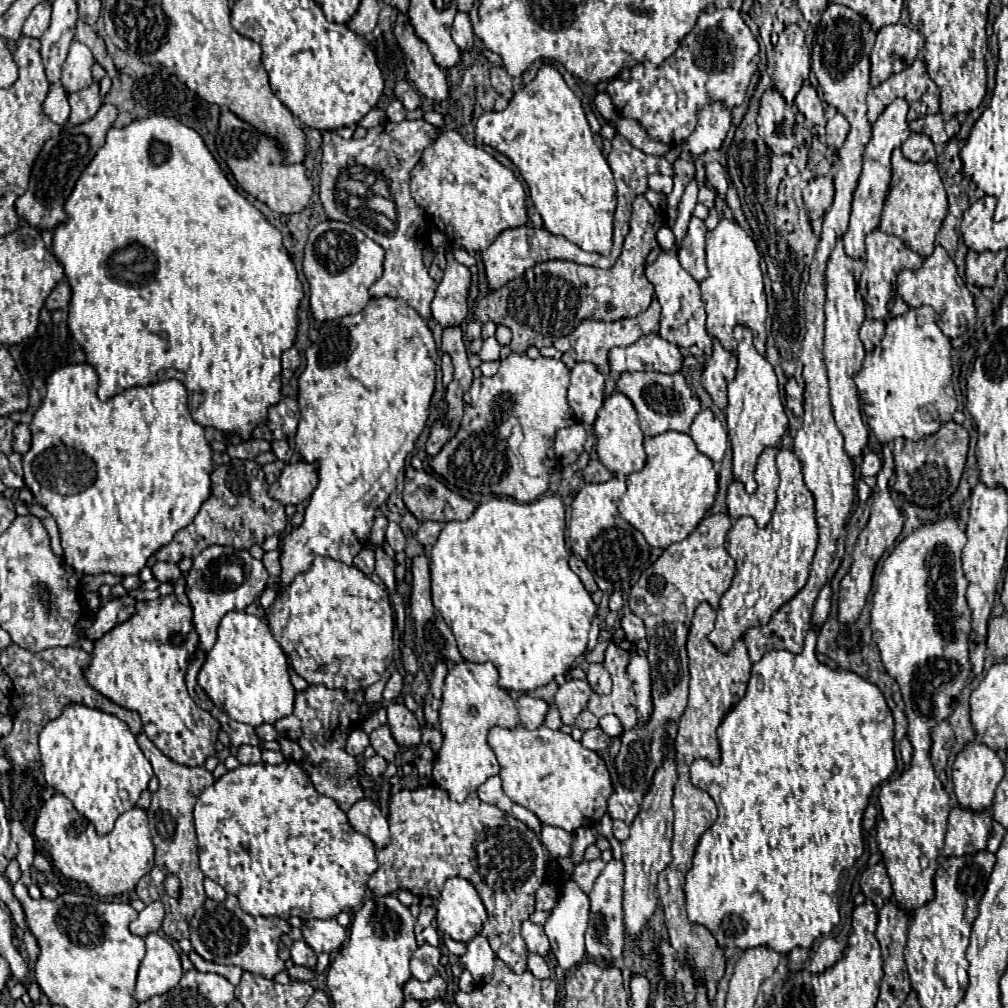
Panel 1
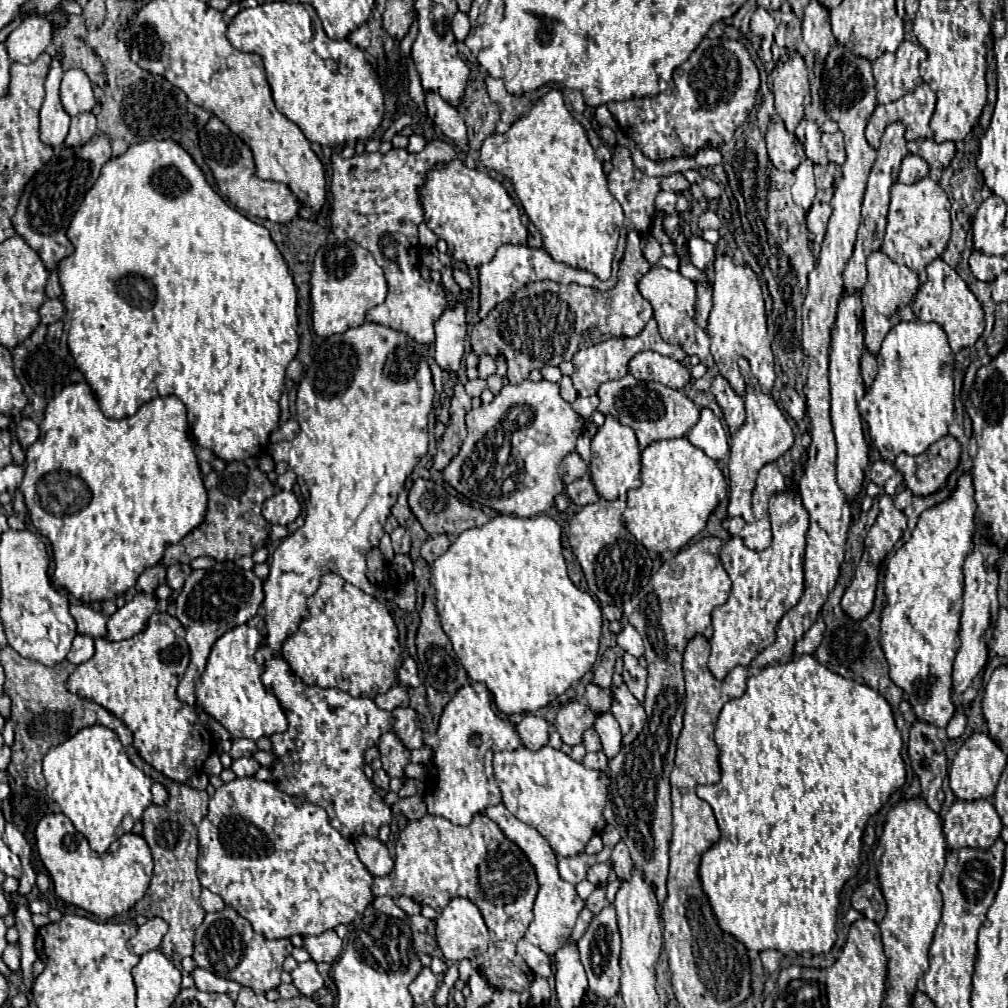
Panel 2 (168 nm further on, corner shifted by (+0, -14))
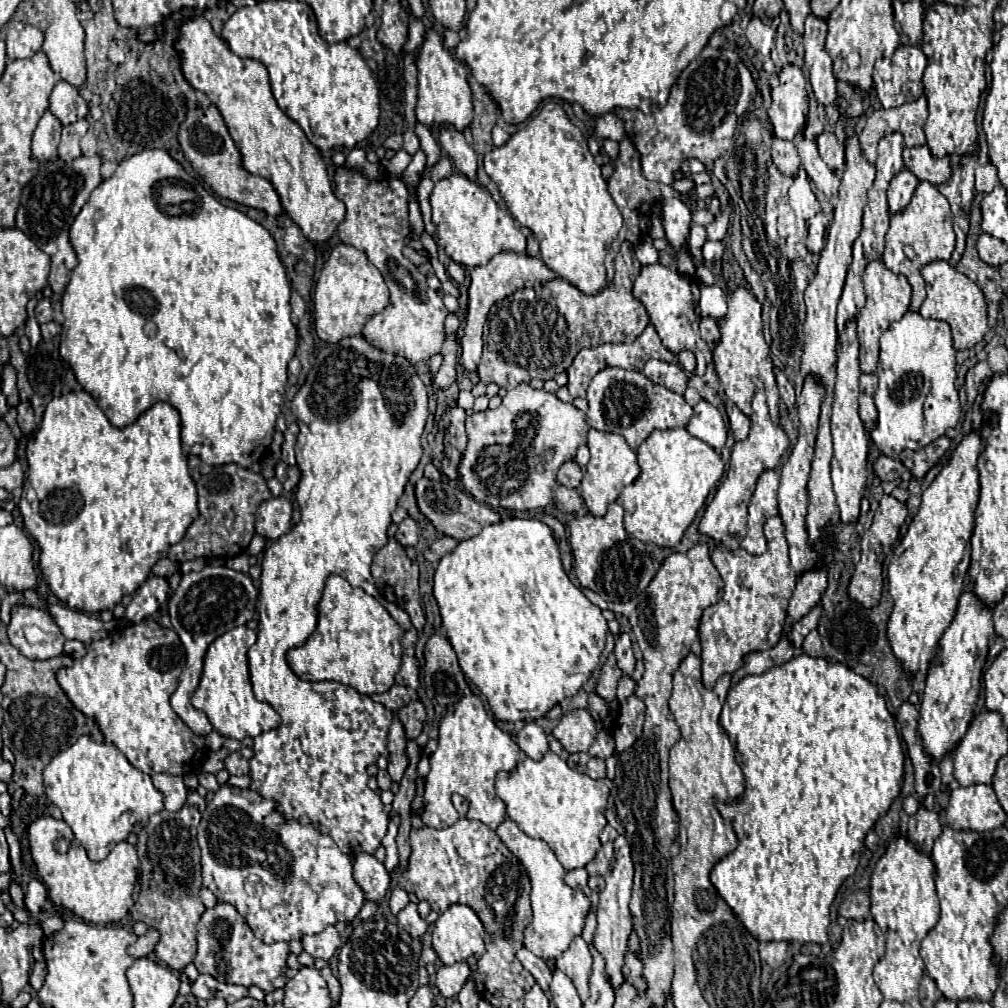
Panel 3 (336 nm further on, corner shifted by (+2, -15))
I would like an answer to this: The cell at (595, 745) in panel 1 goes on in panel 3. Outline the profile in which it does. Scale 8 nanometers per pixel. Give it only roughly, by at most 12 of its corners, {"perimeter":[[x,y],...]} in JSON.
{"perimeter":[[590,758],[586,774],[590,778],[604,778],[604,760]]}

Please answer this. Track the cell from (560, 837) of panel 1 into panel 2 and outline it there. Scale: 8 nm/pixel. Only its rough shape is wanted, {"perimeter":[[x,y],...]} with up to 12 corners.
{"perimeter":[[594,855],[558,857],[560,877],[572,885],[586,879]]}

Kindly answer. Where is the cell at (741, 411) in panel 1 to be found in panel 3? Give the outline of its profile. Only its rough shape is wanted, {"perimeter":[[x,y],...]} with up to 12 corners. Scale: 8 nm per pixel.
{"perimeter":[[754,380],[750,434],[730,468],[700,532],[738,548],[758,476],[774,468],[790,440],[770,420]]}

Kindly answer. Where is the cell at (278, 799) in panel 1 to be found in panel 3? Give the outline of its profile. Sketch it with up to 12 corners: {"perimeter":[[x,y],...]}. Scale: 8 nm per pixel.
{"perimeter":[[220,786],[204,886],[266,944],[352,922],[352,858]]}

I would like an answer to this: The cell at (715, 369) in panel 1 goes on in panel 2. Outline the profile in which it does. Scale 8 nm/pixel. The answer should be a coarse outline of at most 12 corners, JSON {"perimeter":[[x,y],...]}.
{"perimeter":[[722,375],[712,393],[724,411],[730,433],[746,421],[744,399]]}

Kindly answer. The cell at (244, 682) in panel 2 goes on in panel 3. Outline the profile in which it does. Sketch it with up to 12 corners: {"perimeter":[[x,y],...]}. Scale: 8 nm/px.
{"perimeter":[[256,631],[218,636],[204,656],[192,706],[224,738],[280,726],[256,700],[246,652]]}

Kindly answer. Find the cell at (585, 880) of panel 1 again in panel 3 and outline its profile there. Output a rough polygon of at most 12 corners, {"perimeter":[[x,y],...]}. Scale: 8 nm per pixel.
{"perimeter":[[582,936],[556,960],[572,978],[580,1000],[588,1000],[588,974],[592,966]]}

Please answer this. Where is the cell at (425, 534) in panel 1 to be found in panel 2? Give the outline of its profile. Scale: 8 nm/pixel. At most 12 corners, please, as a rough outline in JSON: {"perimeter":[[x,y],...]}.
{"perimeter":[[432,535],[422,545],[422,557],[432,565],[446,549],[446,535]]}

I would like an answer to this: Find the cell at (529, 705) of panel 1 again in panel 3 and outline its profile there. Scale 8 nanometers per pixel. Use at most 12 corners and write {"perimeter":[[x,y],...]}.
{"perimeter":[[526,722],[516,744],[532,760],[548,750],[546,734]]}

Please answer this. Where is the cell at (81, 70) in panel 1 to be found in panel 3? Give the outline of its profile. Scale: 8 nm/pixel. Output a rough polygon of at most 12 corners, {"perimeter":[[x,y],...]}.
{"perimeter":[[66,80],[50,94],[50,112],[64,126],[88,116],[88,102]]}

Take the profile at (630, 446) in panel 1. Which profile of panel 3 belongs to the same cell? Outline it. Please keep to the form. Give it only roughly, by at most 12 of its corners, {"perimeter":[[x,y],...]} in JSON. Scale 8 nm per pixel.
{"perimeter":[[588,432],[580,484],[594,516],[632,484],[636,452],[624,436]]}

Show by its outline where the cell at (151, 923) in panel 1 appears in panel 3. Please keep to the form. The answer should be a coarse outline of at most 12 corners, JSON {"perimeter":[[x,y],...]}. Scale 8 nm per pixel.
{"perimeter":[[150,928],[130,944],[132,958],[148,956],[154,952],[160,932]]}

